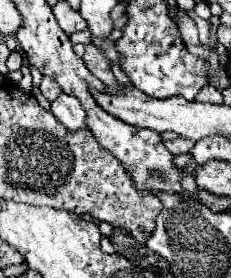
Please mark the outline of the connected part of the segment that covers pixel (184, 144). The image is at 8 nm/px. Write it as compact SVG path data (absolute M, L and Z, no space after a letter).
M165 139L163 141L165 143L165 147L173 153L173 155L179 155L179 153L189 153L191 149L193 149L193 145L195 143L191 143L191 139L177 139L177 141L173 141L173 139Z

